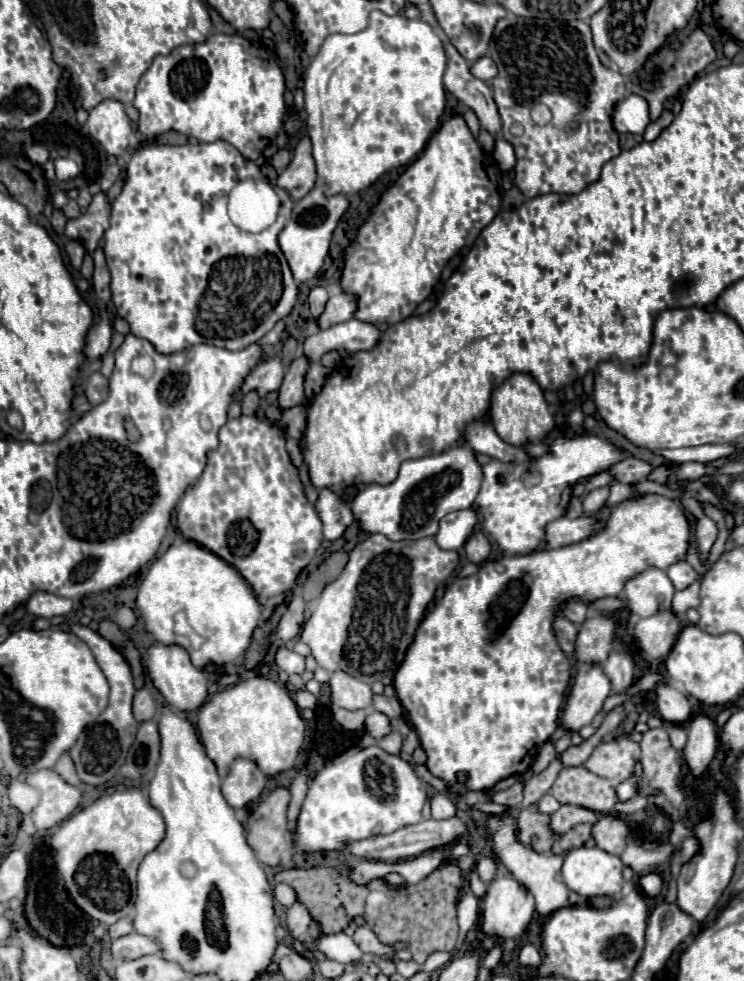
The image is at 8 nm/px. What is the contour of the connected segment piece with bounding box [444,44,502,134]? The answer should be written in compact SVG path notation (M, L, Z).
M448 44L446 52L448 52L448 70L444 74L446 90L452 92L462 104L472 108L480 124L490 134L498 134L502 122L500 122L496 102L492 98L492 90L486 86L486 82L478 80L470 72L470 64L458 54L458 50L452 44Z

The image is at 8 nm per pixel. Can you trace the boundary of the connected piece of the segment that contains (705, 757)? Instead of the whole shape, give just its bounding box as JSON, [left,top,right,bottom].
[682,712,720,776]

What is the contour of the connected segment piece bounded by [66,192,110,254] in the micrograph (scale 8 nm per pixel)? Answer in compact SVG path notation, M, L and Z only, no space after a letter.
M96 194L88 206L88 210L74 220L68 220L66 224L66 236L70 240L78 240L84 244L88 254L94 254L104 230L108 228L108 216L110 216L110 204L106 200L106 194Z

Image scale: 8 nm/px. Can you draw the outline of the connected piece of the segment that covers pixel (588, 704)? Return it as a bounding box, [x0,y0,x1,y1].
[562,662,612,732]

